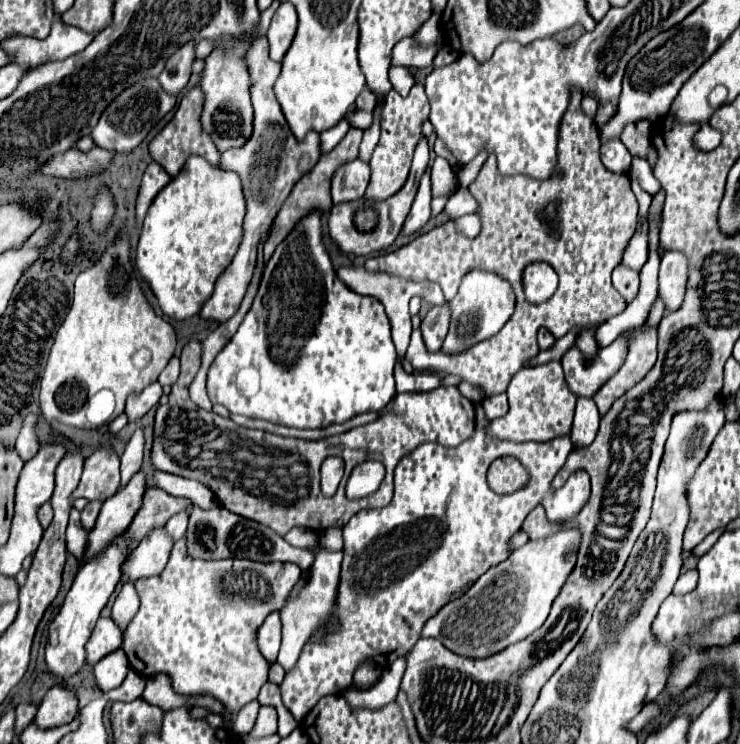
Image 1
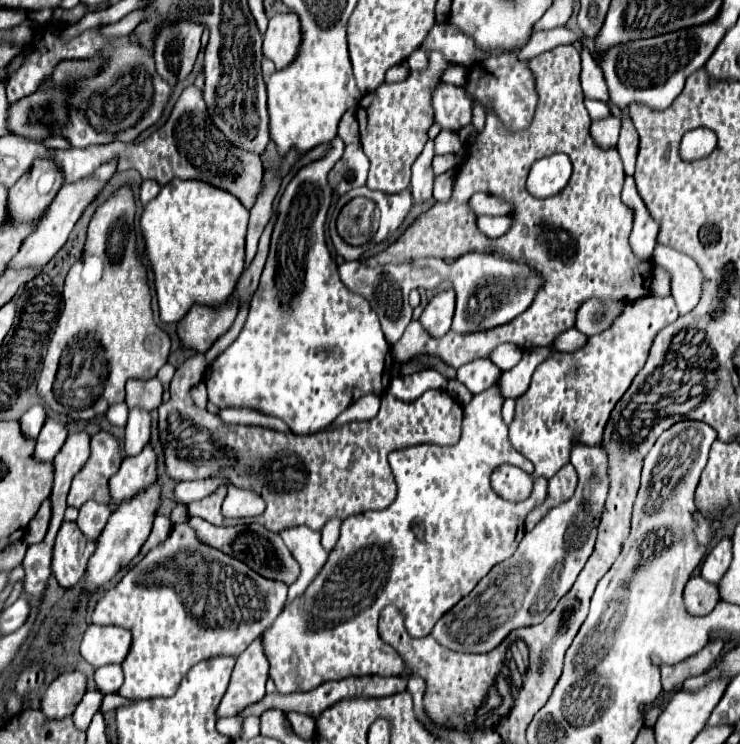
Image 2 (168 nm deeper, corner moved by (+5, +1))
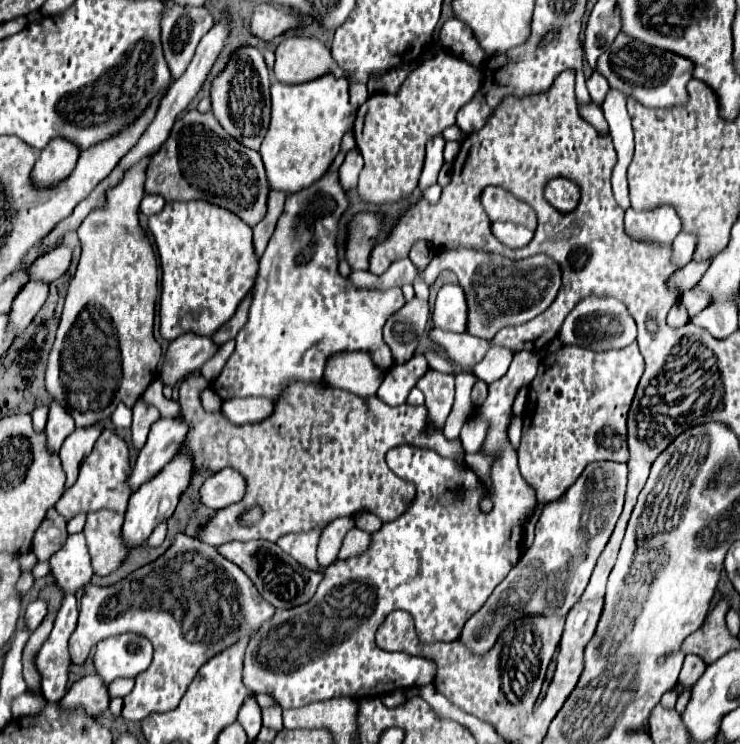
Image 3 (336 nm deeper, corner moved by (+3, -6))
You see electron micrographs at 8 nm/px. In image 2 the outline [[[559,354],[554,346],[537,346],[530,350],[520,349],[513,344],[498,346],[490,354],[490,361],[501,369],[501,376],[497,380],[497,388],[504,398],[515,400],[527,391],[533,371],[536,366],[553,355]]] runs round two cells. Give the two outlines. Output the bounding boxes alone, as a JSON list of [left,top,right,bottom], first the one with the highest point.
[[490,344,523,372],[497,346,559,400]]

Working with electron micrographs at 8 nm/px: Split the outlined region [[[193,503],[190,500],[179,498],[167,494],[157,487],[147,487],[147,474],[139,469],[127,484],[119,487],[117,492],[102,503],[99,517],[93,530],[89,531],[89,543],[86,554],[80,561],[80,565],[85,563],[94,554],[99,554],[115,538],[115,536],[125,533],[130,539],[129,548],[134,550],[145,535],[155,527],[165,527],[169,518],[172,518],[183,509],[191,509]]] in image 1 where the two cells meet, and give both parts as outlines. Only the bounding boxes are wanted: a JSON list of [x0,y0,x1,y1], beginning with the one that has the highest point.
[[80,469,147,565],[125,487,192,550]]

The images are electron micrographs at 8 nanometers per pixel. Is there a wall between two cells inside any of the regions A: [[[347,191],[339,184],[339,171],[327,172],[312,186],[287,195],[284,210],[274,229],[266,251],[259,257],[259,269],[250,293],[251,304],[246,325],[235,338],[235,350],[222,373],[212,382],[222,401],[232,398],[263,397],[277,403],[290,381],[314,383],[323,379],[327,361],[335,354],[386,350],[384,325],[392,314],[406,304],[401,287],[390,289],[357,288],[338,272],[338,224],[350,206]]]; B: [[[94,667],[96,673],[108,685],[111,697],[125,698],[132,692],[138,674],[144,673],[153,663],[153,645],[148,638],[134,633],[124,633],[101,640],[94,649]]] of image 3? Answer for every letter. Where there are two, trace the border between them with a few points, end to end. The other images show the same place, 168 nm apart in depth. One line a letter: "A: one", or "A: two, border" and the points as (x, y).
A: one
B: two, border (134, 679), (132, 677), (118, 677), (108, 684)

